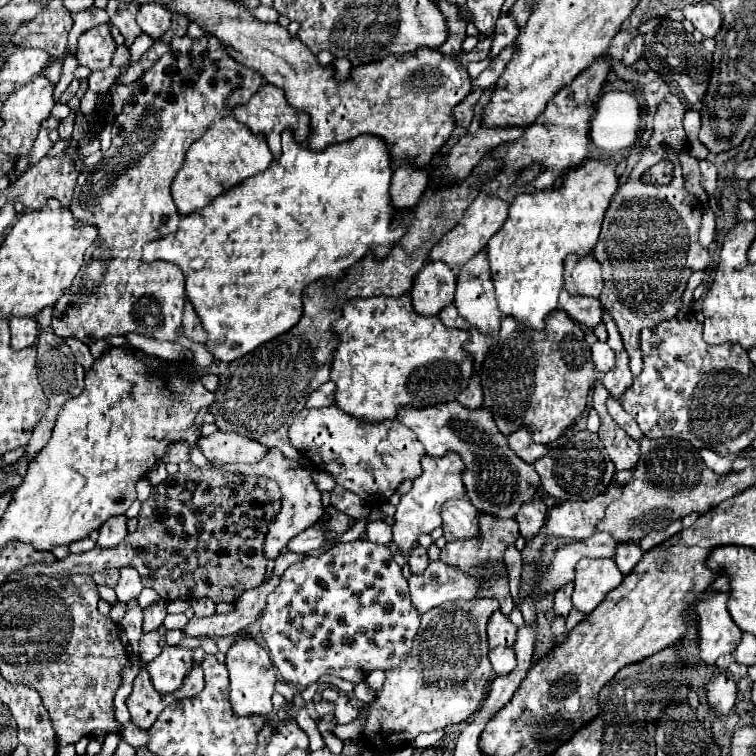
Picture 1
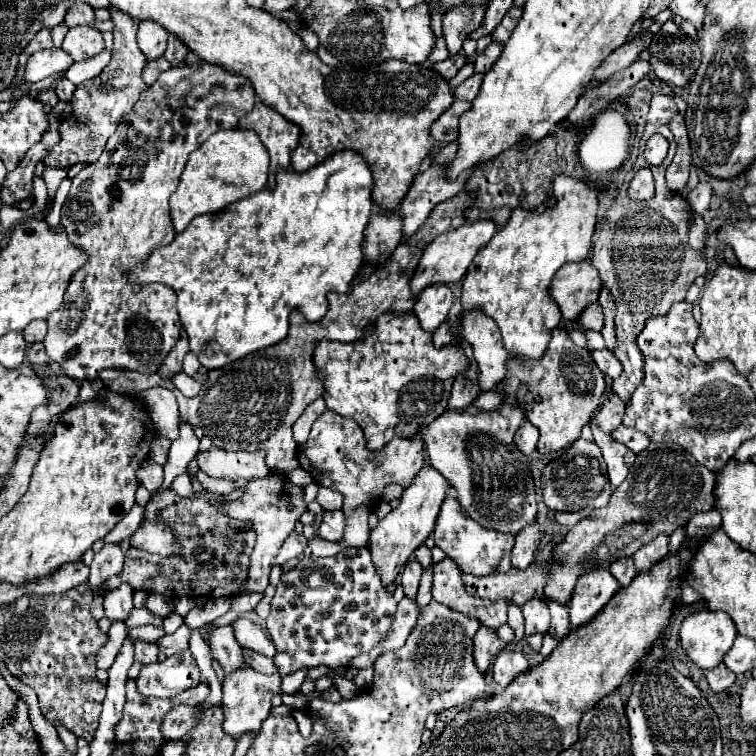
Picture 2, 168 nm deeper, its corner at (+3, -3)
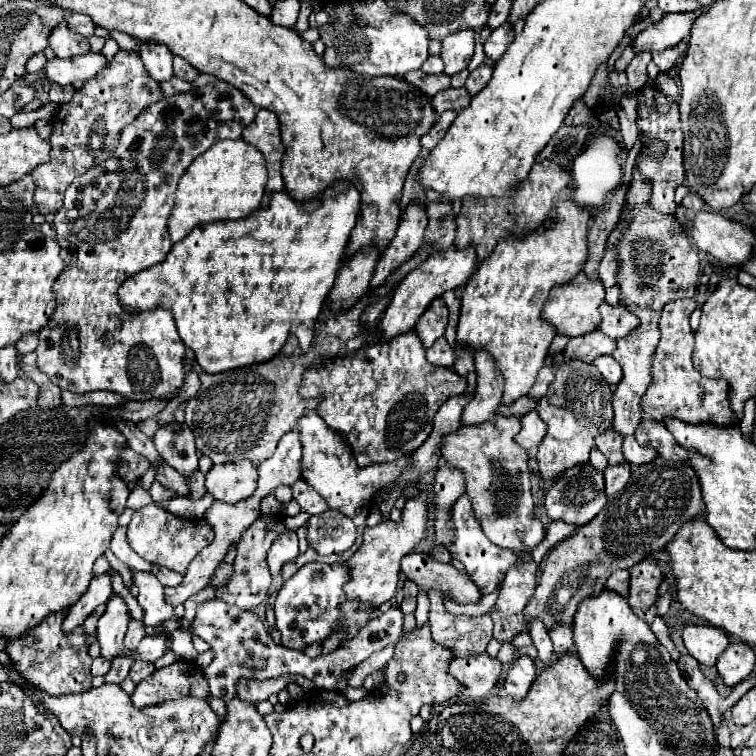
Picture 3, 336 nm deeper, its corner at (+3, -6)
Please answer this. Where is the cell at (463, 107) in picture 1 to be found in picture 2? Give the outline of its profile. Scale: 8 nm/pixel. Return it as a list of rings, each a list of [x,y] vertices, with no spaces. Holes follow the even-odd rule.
[[[454,101],[446,113],[442,113],[430,127],[430,135],[436,141],[444,141],[444,143],[452,143],[458,137],[458,117],[470,109],[468,101]]]

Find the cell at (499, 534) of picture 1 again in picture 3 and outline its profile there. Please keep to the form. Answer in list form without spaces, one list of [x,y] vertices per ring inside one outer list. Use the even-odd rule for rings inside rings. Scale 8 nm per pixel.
[[[428,590],[430,596],[430,628],[436,642],[450,648],[454,656],[470,656],[486,652],[492,640],[492,618],[478,616],[468,618],[452,614],[444,608],[442,590]]]

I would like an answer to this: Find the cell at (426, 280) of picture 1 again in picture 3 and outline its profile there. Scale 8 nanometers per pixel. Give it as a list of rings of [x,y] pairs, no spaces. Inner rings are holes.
[[[436,298],[428,306],[428,310],[422,314],[422,318],[416,322],[414,332],[418,332],[422,344],[426,348],[430,348],[436,342],[436,338],[444,336],[446,322],[448,322],[448,308],[446,308],[442,298]]]

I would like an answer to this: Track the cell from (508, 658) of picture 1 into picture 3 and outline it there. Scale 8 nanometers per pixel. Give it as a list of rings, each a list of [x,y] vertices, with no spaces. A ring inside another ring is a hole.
[[[520,656],[508,668],[508,674],[506,674],[506,680],[504,680],[504,692],[508,696],[512,696],[514,700],[520,700],[528,694],[534,678],[536,678],[534,662],[528,656]]]

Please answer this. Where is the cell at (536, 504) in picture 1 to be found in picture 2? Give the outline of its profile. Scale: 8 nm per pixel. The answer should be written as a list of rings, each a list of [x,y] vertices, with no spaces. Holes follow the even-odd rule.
[[[532,523],[530,527],[526,527],[526,531],[516,535],[516,543],[512,547],[512,567],[514,569],[530,567],[534,563],[538,543],[540,543],[540,529],[538,523]]]

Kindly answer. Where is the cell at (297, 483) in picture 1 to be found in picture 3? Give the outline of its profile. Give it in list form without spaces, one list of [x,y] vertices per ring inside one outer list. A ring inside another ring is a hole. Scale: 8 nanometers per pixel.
[[[274,514],[274,516],[260,516],[258,522],[254,522],[254,526],[246,530],[246,534],[242,534],[242,542],[238,542],[238,554],[234,560],[234,576],[226,586],[216,590],[216,598],[224,600],[230,606],[238,606],[242,610],[254,610],[260,602],[266,600],[272,584],[272,576],[266,566],[266,550],[274,544],[274,538],[278,538],[282,530],[286,530],[284,514]]]

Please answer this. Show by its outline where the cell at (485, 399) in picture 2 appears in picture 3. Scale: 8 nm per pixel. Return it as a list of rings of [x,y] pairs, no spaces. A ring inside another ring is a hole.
[[[522,396],[516,402],[512,402],[512,406],[502,406],[500,404],[500,408],[496,410],[496,414],[502,414],[502,416],[522,416],[522,414],[534,410],[534,408],[536,408],[536,402],[532,398]]]

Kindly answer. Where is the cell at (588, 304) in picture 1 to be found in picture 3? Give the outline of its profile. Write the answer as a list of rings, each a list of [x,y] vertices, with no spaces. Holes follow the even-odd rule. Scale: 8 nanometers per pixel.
[[[608,306],[608,316],[602,318],[598,330],[604,332],[608,338],[622,338],[624,334],[628,334],[630,330],[634,330],[638,326],[638,318],[634,314],[630,314],[628,310],[624,310],[622,306]]]

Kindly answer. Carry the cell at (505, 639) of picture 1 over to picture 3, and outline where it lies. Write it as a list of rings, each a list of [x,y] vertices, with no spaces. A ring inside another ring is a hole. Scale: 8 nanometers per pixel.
[[[488,652],[486,654],[474,654],[474,658],[452,658],[452,662],[448,666],[448,672],[466,686],[464,700],[476,702],[476,698],[484,698],[496,686],[496,682],[500,680],[502,662],[498,658],[492,658]]]

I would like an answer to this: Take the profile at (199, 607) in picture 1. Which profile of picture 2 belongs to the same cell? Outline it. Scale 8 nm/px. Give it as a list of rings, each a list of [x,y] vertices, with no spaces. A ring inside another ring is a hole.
[[[230,625],[210,631],[210,649],[212,649],[210,651],[212,661],[220,663],[226,677],[234,673],[236,669],[246,667],[242,649],[238,647],[238,641],[234,639],[234,631],[230,631]]]

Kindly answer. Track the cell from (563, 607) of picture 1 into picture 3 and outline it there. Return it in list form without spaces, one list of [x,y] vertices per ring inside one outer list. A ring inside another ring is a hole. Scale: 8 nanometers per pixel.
[[[554,626],[554,630],[550,630],[550,638],[554,642],[554,654],[560,656],[560,654],[574,650],[570,626]]]

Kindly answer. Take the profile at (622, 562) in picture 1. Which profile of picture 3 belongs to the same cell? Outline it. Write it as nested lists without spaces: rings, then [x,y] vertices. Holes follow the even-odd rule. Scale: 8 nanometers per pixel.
[[[618,570],[618,572],[614,572],[614,574],[608,578],[606,588],[618,592],[620,596],[626,596],[626,594],[628,594],[628,588],[630,588],[630,574],[628,574],[628,570]]]

